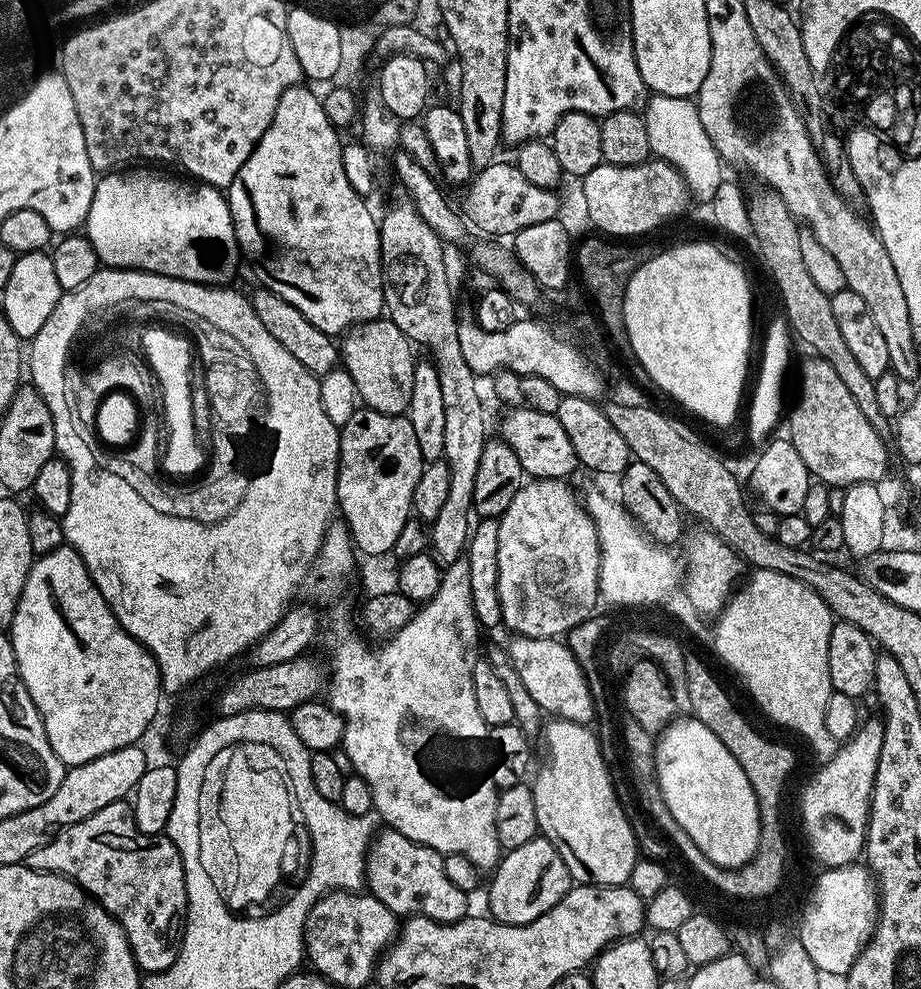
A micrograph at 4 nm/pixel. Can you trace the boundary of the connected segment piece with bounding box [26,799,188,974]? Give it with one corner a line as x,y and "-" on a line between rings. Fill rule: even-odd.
127,799
110,802
110,806
102,806
102,810
90,814
90,818
62,829
53,840
46,842
46,846
31,852
26,863
29,868
39,872
56,872
60,876
67,876
93,900
97,900
122,926
141,973
165,972
175,962
188,915
184,863
180,851
167,835
151,836
138,830
132,817
132,805

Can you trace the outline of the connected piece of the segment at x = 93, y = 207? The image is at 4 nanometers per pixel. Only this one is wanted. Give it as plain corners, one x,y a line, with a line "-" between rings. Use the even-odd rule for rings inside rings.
147,167
113,170
96,181
94,202
90,202
90,214
86,221
86,235
101,265
150,270
195,284
227,285
231,281
228,279
236,272
236,263
242,260
227,195
209,184
193,182
188,178
179,180
176,176
163,176
160,172
147,172
144,168

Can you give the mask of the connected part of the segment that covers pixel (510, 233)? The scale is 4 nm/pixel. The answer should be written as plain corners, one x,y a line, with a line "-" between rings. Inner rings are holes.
494,162
479,169
467,185
468,193
464,196
462,212
473,229
476,227
478,231
485,232
483,235
488,238
514,238
522,230
526,230
526,226
550,222
561,215
560,200
553,189
534,186
534,182
528,181
515,163
500,163

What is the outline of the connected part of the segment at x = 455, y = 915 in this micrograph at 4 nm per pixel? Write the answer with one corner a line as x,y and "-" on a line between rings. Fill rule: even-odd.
387,826
381,827
377,831
368,846
368,857
364,859
364,879
367,891
371,896
378,898
378,902
382,902
382,906
386,906
398,918
425,916
436,920
439,924
455,924
457,920
463,920
470,912
470,908
468,908
469,893
458,890
458,886
454,886
454,882
450,882
450,877
446,875
444,856
430,846
422,846
418,842
406,838
406,834
398,834
398,830

